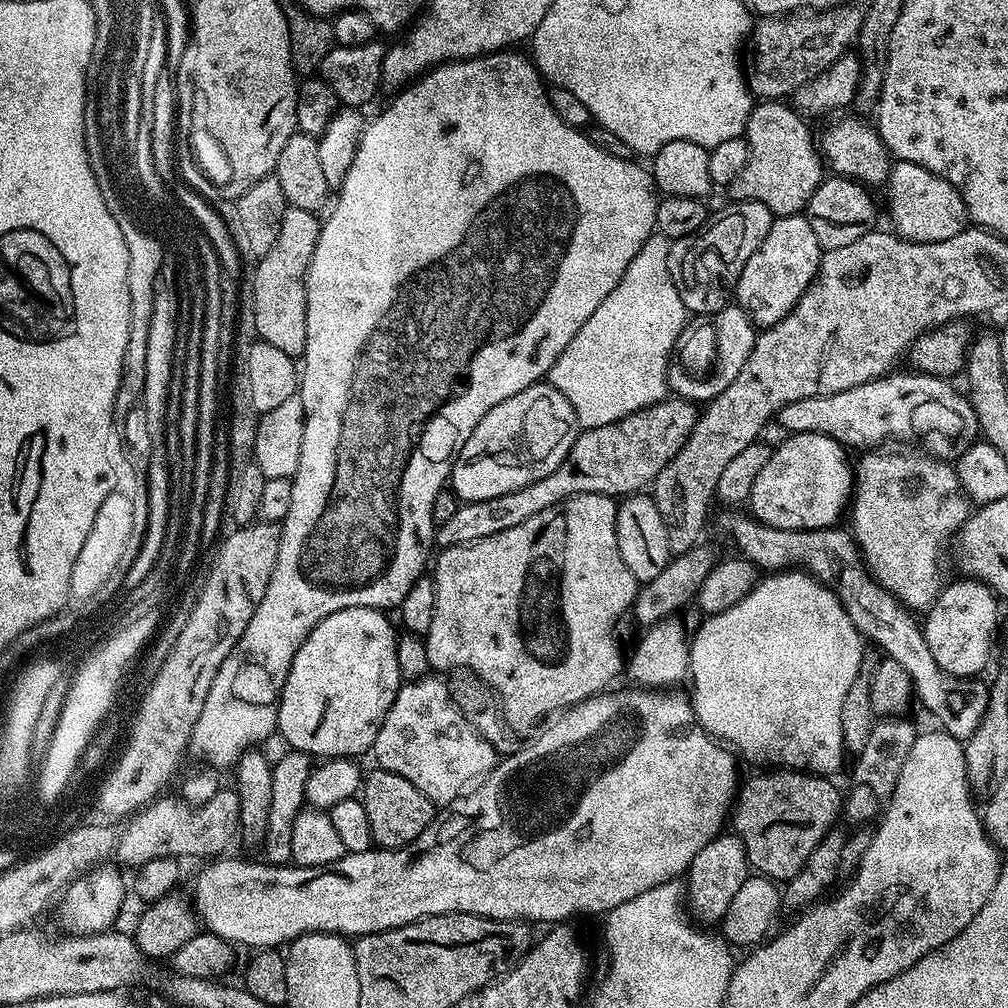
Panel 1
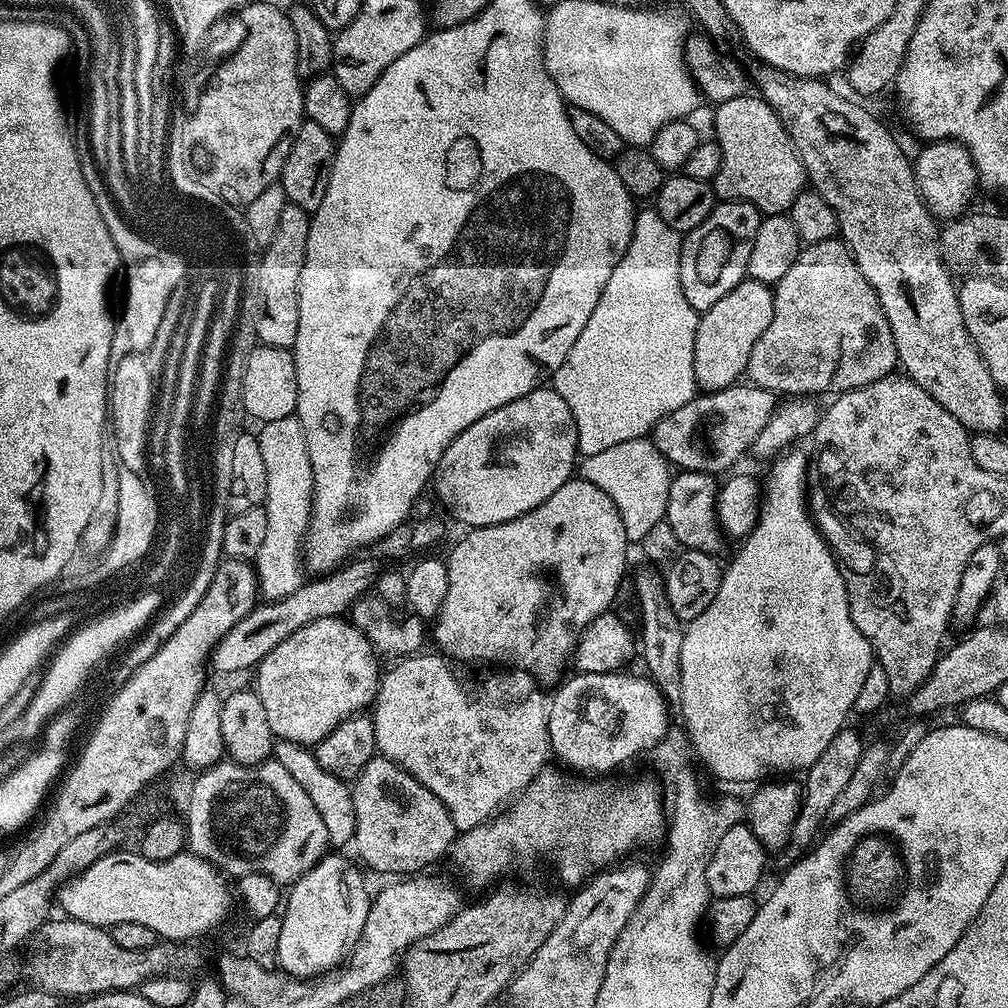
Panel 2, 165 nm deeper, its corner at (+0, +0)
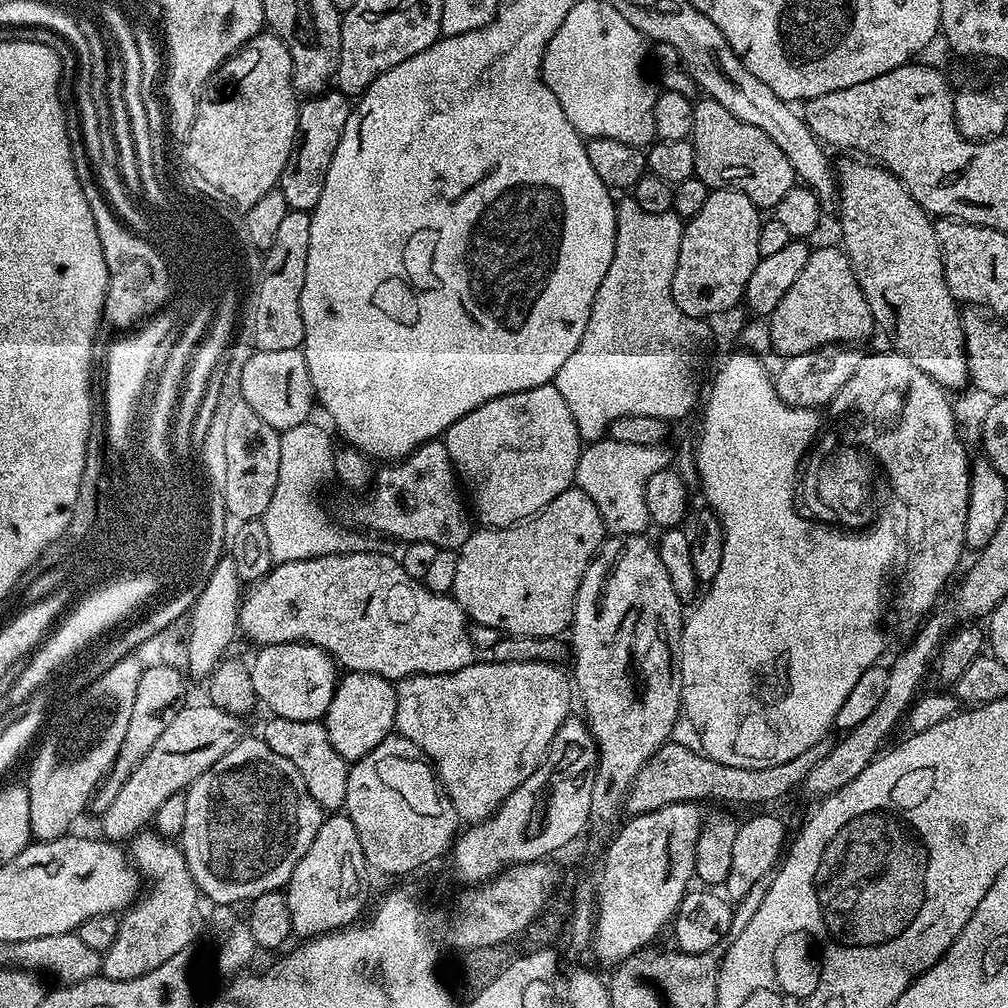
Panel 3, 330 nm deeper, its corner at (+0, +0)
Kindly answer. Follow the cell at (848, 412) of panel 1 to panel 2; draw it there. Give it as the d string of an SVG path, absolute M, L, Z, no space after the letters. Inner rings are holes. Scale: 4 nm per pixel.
M737 382L717 392L697 394L686 406L678 406L666 414L650 433L669 464L685 472L727 473L735 460L740 460L751 449L762 426L770 422L778 407L777 393L757 388L751 382Z

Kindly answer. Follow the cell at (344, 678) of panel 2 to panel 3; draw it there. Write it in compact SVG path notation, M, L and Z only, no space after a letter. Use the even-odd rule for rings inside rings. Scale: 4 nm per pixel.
M265 644L259 649L256 661L251 661L254 694L261 705L269 708L272 716L295 720L323 721L338 683L338 665L327 652L313 644Z

